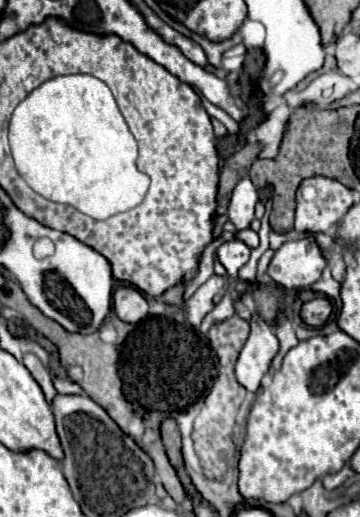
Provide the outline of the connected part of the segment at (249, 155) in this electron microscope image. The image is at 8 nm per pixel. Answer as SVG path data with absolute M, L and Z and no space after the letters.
M246 143L238 153L234 153L230 159L226 159L224 169L220 173L220 181L218 181L218 195L216 195L216 215L224 215L232 189L236 187L236 183L248 175L250 165L254 163L254 159L258 157L260 145L258 143Z

